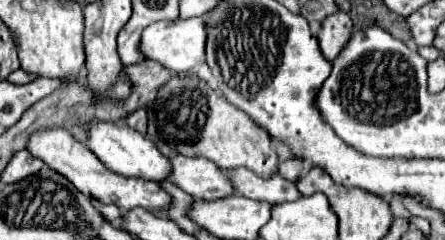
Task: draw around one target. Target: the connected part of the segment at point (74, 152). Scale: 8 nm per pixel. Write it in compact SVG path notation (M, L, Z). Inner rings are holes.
M49 128L49 130L39 130L31 136L27 150L41 158L49 168L53 168L55 172L67 176L67 180L85 196L91 196L103 204L115 204L121 210L129 212L131 208L145 208L151 212L165 212L171 204L173 198L169 192L163 192L159 182L149 182L149 180L141 180L141 178L127 178L121 176L117 172L111 172L85 144L77 142L69 130L63 128Z

